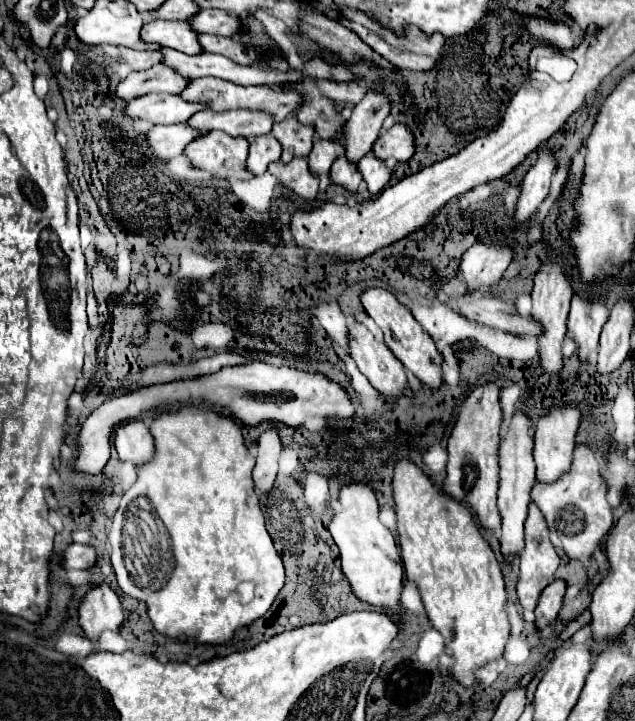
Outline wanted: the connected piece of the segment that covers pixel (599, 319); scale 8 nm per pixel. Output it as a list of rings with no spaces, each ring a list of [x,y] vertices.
[[[582,295],[572,297],[572,307],[568,315],[568,331],[578,343],[578,357],[588,361],[598,347],[598,337],[602,325],[608,319],[606,301],[588,301]]]

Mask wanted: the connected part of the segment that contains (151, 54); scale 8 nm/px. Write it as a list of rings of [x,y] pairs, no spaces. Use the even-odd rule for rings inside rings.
[[[120,47],[120,51],[122,51],[122,59],[134,71],[150,69],[154,63],[162,61],[162,53],[160,51],[136,51],[136,49],[128,49],[128,47]]]

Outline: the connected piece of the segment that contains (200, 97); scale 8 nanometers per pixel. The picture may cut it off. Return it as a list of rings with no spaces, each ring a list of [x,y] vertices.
[[[200,77],[200,79],[192,79],[188,89],[184,89],[180,93],[186,101],[196,101],[196,103],[206,103],[208,109],[212,111],[228,111],[228,109],[254,109],[254,111],[268,111],[274,115],[274,121],[284,121],[288,115],[292,115],[300,105],[302,105],[302,97],[300,93],[296,93],[296,89],[274,89],[274,87],[244,87],[244,85],[236,85],[224,79],[216,79],[216,77]]]

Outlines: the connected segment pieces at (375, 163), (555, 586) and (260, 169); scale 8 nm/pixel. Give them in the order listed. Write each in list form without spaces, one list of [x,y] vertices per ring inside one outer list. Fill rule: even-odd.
[[[364,155],[358,161],[358,169],[360,169],[360,173],[362,173],[362,177],[364,177],[366,185],[368,185],[368,191],[372,195],[380,193],[388,185],[388,181],[392,177],[392,171],[386,167],[386,163],[380,161],[374,155]]]
[[[556,579],[552,581],[540,595],[540,601],[538,601],[538,607],[536,607],[536,625],[542,629],[550,623],[556,621],[558,617],[558,611],[562,609],[562,599],[564,599],[564,593],[566,593],[566,581],[562,579]]]
[[[258,135],[254,137],[254,143],[250,145],[250,155],[248,155],[248,171],[254,175],[266,173],[268,165],[272,161],[278,161],[282,153],[282,145],[276,141],[276,137],[268,135]]]

